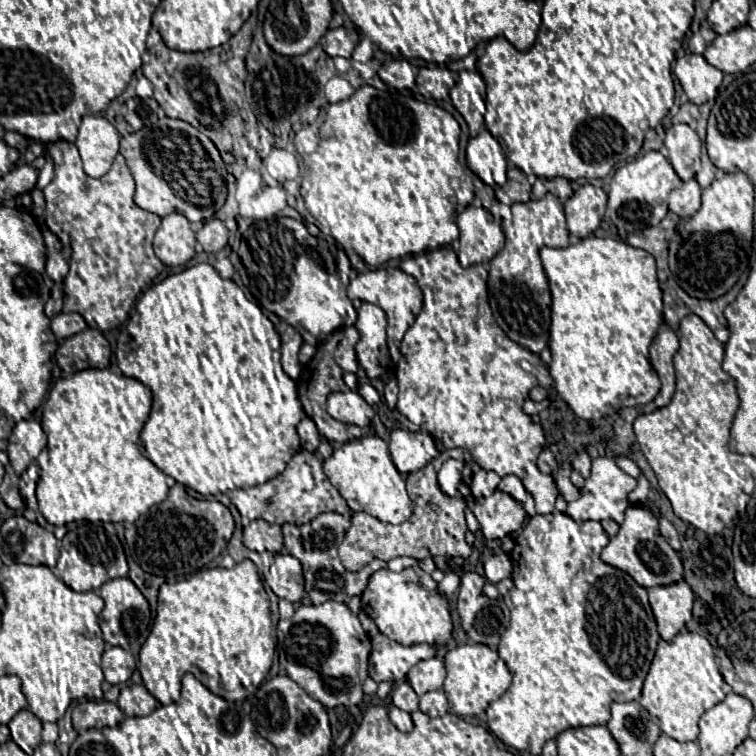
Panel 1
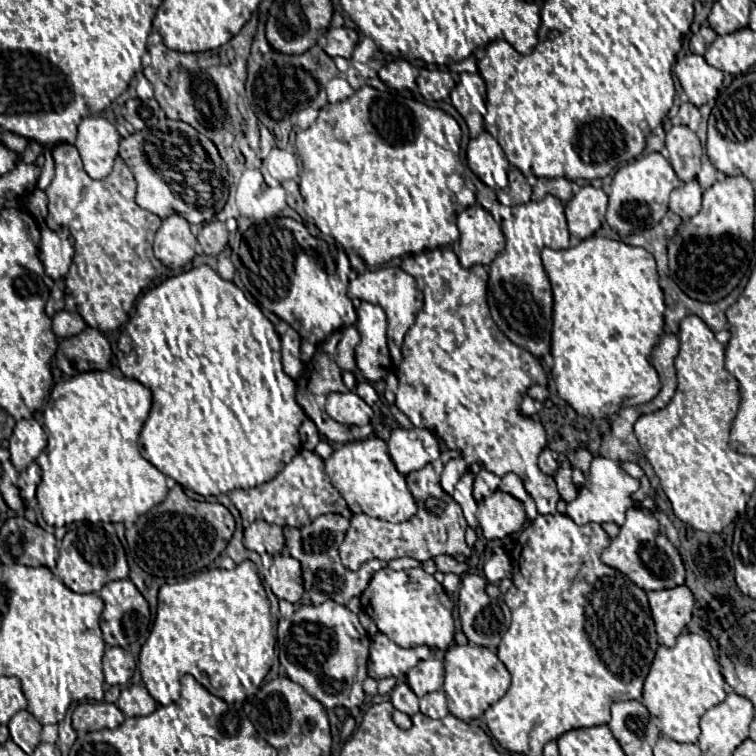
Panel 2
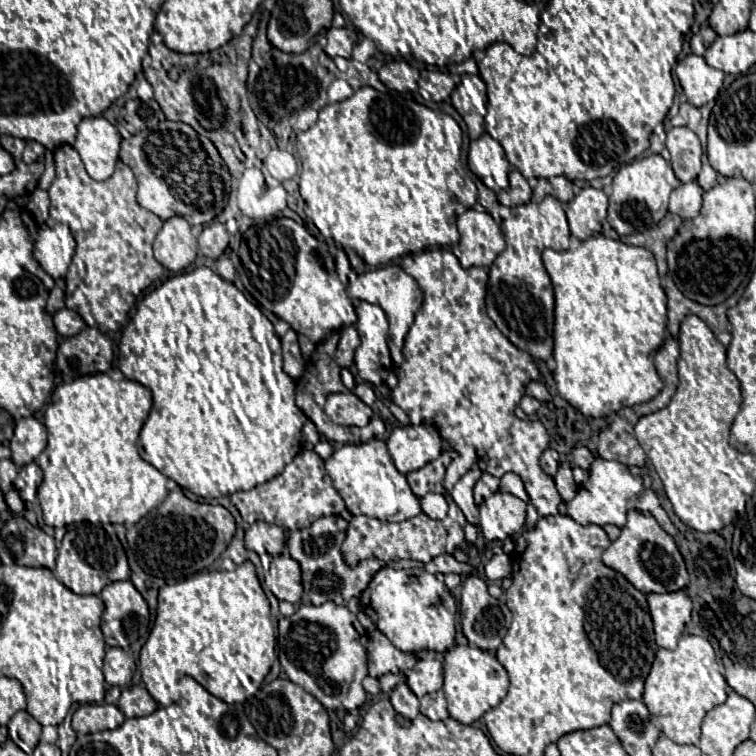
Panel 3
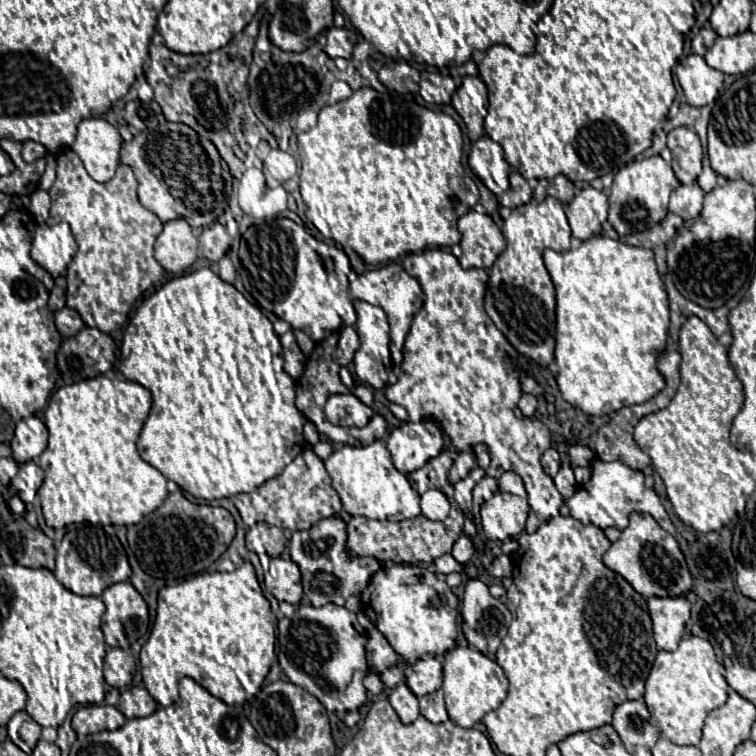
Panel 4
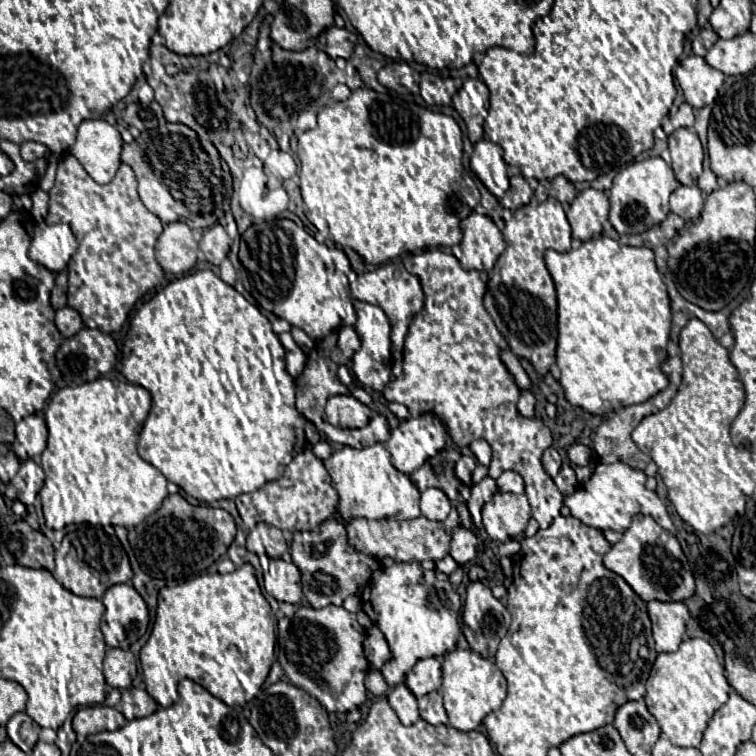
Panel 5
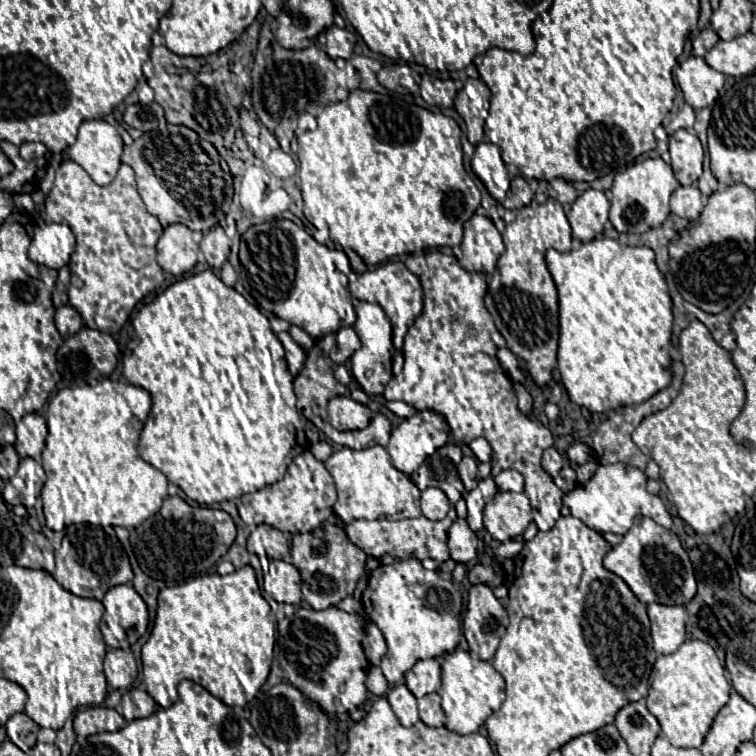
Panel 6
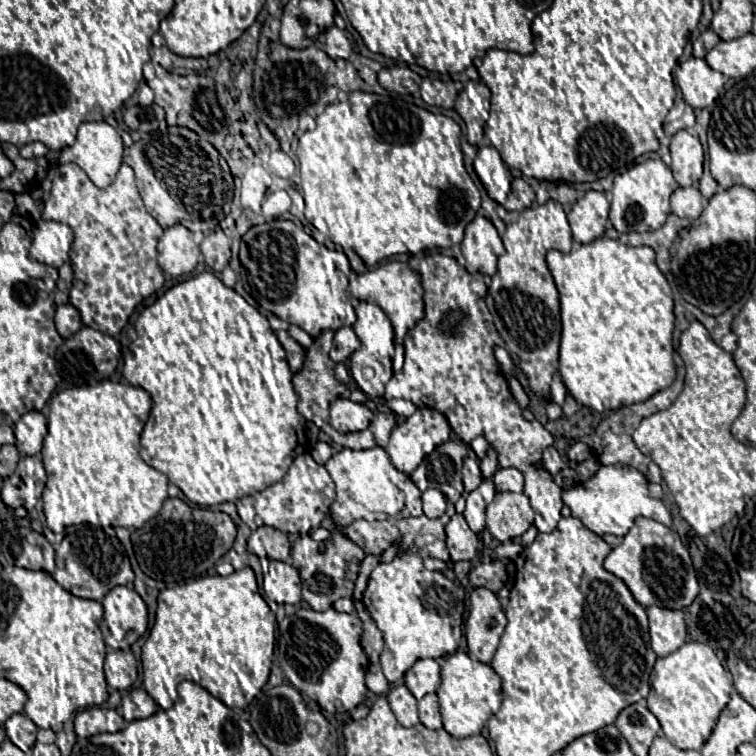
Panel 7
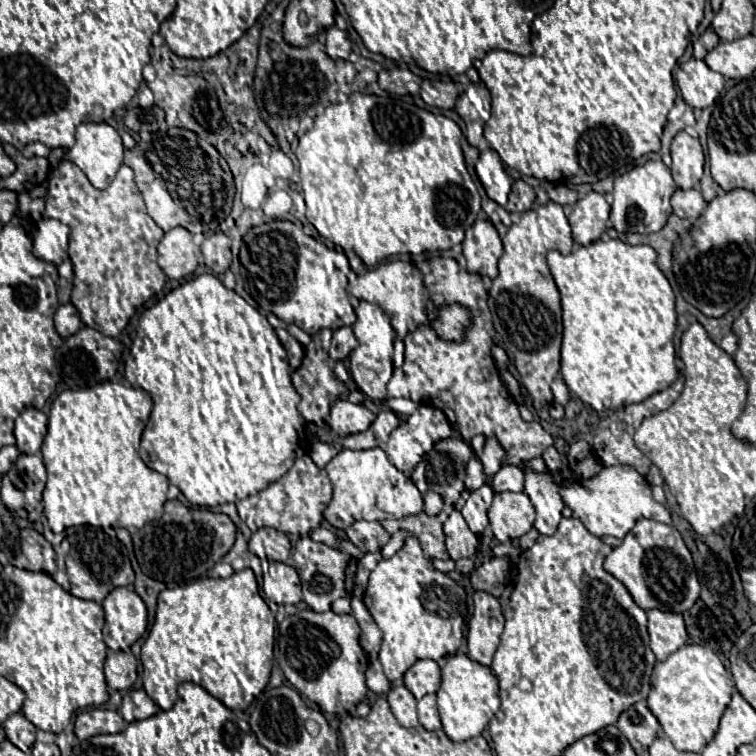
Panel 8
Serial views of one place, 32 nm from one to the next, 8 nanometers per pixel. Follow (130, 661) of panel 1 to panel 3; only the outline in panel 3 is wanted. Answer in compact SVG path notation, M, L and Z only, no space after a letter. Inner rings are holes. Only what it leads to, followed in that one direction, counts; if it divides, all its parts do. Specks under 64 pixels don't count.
M106 648L104 656L104 678L112 686L126 686L132 680L132 674L136 670L134 656L130 652L124 652L122 648Z

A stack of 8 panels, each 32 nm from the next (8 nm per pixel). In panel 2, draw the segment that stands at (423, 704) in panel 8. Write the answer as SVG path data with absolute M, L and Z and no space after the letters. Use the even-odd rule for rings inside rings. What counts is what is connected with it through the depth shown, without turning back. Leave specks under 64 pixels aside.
M436 690L436 692L430 692L430 694L422 696L420 698L420 712L430 716L430 718L444 718L448 714L444 692Z

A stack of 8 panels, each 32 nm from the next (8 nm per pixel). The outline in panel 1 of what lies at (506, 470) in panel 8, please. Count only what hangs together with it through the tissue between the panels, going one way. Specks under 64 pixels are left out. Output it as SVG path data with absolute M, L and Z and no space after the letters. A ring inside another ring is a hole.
M512 474L502 478L502 482L498 484L498 490L510 494L510 496L512 496L514 500L518 500L520 504L524 504L524 500L526 500L526 488L524 488L524 484L522 484L516 476L512 476Z

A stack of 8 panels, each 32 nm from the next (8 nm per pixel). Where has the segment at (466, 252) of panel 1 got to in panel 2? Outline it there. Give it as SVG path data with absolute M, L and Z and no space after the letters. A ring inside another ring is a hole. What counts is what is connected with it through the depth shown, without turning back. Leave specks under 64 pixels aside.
M468 206L458 216L460 230L460 264L470 268L474 264L488 266L498 252L504 250L504 234L498 222L480 206Z

